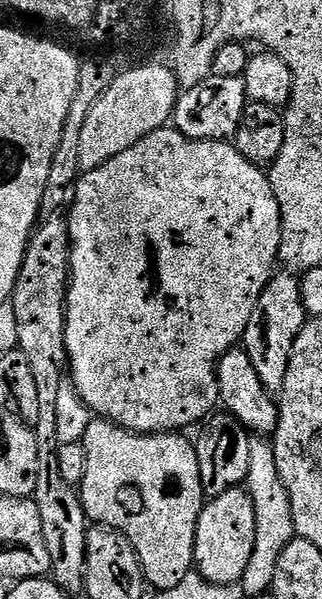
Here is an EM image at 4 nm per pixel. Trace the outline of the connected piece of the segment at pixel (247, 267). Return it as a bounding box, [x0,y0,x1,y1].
[65,127,281,433]

